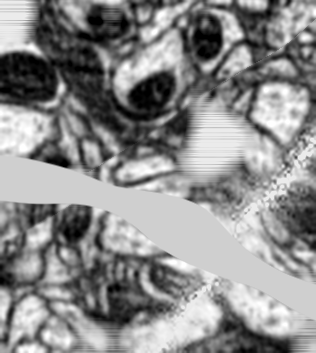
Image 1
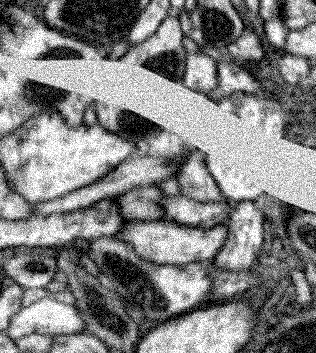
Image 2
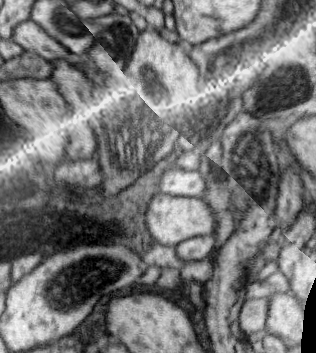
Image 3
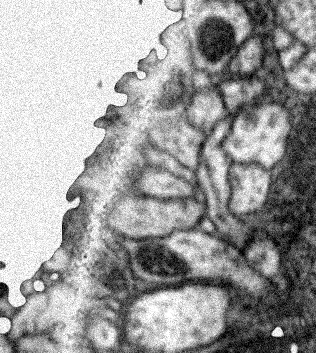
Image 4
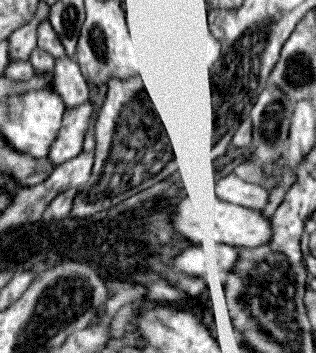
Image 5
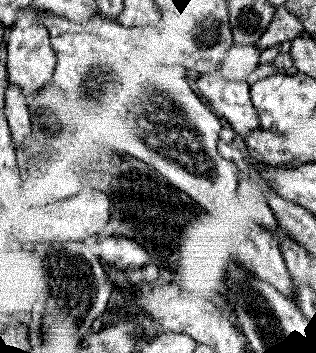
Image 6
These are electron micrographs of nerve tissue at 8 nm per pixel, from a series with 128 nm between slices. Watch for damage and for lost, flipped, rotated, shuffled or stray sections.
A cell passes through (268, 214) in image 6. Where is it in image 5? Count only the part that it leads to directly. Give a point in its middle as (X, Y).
(60, 207)

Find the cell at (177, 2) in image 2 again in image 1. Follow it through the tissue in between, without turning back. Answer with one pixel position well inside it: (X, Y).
(145, 11)

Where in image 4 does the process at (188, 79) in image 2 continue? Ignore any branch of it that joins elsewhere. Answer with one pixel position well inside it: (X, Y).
(207, 108)

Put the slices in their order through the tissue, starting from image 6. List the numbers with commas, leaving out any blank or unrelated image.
6, 5, 3, 1, 4, 2

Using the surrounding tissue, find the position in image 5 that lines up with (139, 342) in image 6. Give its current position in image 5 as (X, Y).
(179, 350)

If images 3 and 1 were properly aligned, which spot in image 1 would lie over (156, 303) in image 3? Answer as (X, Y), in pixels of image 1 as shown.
(143, 318)

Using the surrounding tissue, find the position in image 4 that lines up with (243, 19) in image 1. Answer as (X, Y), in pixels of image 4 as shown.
(258, 3)

